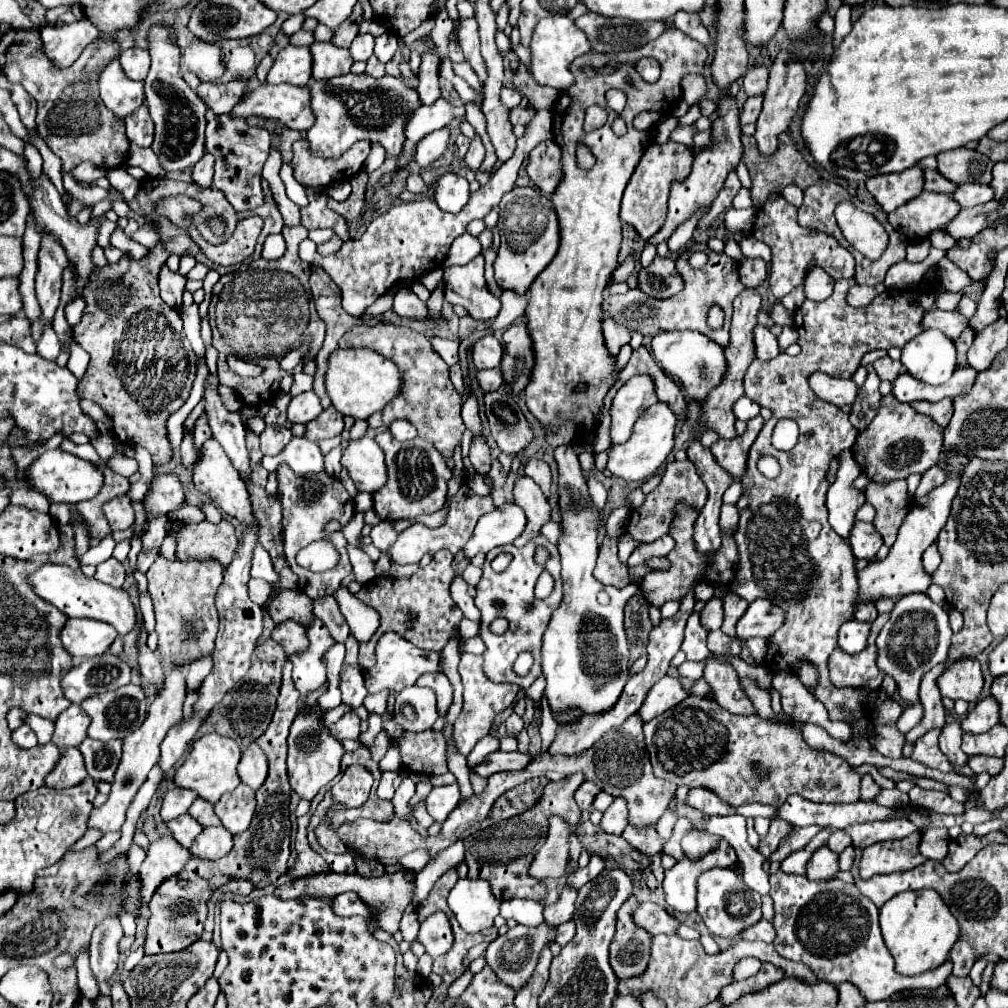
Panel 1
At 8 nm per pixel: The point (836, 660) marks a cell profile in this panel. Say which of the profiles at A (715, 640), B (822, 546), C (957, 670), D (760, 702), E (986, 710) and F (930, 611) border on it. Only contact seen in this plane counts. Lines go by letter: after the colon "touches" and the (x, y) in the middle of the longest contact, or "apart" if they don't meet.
A: apart
B: touches (841, 686)
C: apart
D: apart
E: apart
F: touches (877, 661)

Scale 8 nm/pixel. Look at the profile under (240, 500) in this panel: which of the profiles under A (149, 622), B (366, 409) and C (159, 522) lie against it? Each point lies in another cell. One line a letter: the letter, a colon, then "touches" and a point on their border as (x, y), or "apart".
A: apart
B: apart
C: apart

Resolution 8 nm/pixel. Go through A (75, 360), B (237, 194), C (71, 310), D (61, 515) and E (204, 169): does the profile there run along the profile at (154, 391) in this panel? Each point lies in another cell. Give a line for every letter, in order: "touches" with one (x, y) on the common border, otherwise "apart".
A: touches (85, 351)
B: touches (223, 195)
C: touches (83, 314)
D: apart
E: touches (201, 186)

